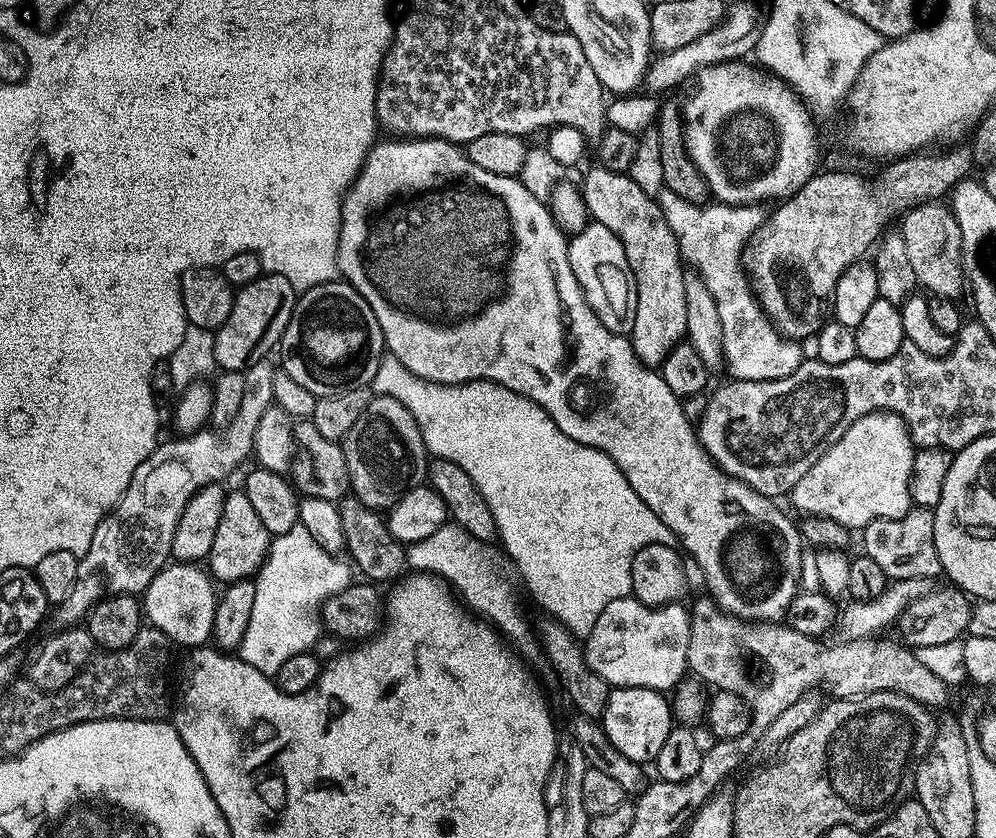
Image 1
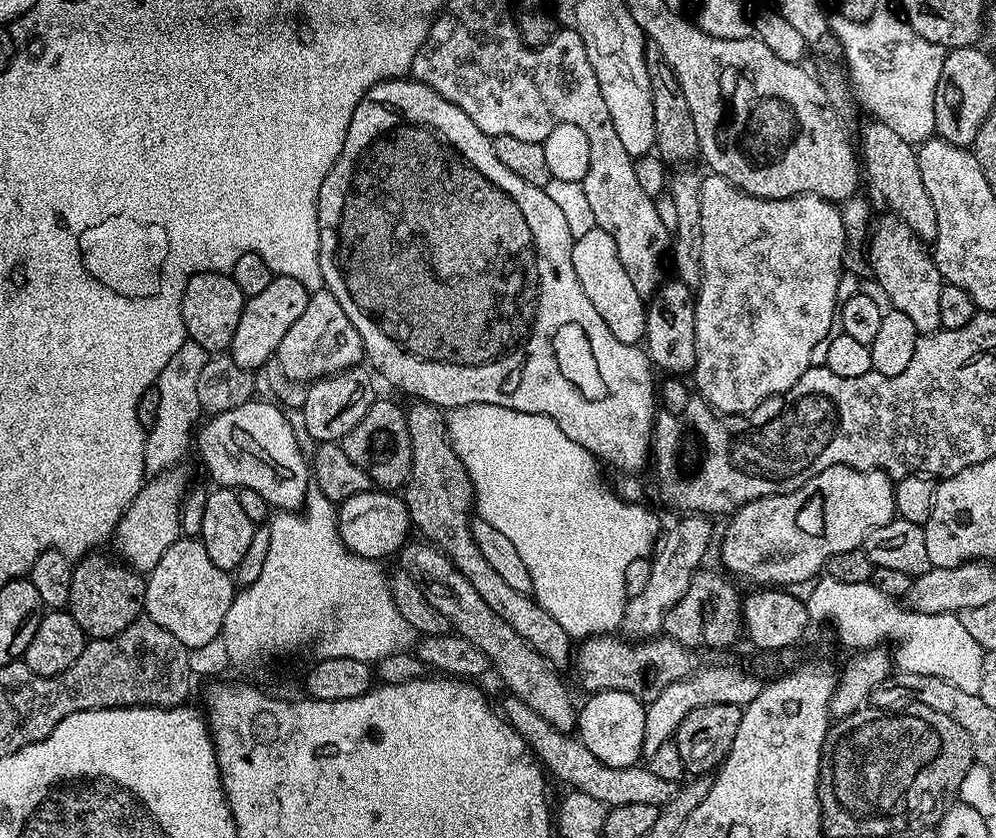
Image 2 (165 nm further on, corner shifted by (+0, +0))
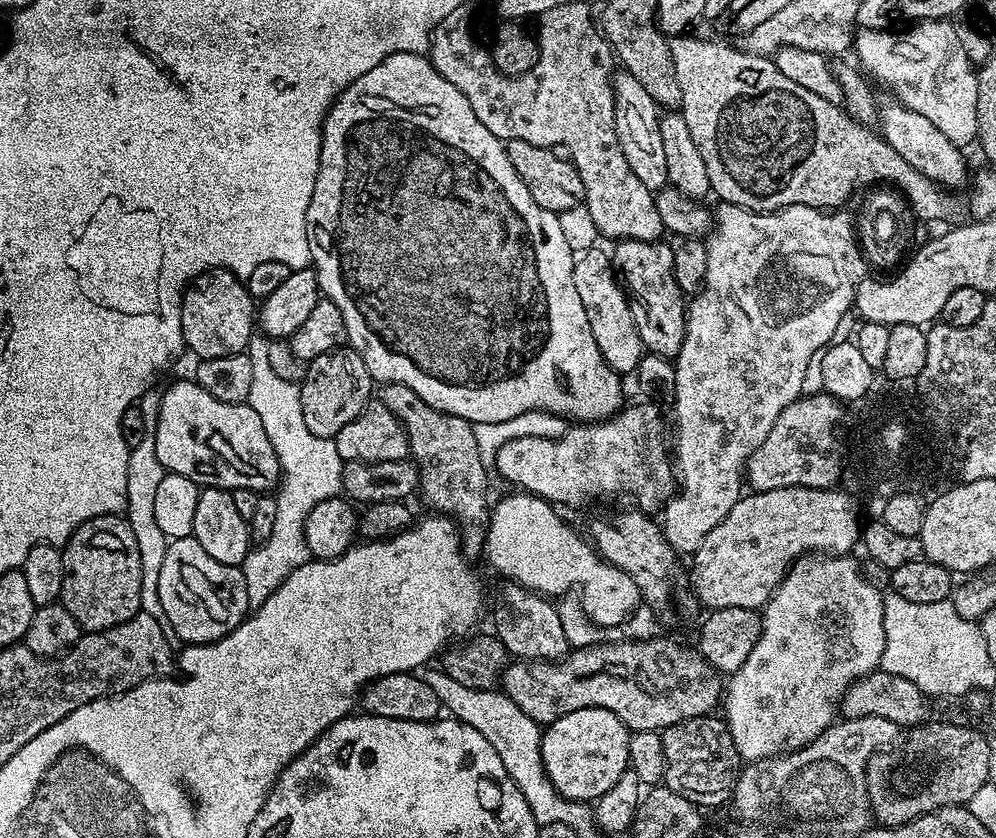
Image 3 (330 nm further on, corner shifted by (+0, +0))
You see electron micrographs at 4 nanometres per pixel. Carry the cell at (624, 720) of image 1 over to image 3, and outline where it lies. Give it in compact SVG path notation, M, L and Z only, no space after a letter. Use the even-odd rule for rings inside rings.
M574 710L543 729L540 737L544 769L551 782L571 800L595 802L600 799L628 767L629 728L610 710Z

